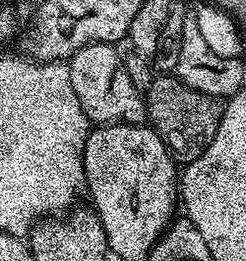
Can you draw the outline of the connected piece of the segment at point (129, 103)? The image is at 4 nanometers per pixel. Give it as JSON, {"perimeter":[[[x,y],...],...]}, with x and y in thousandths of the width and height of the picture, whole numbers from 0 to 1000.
{"perimeter":[[[378,161],[313,192],[276,230],[293,337],[309,352],[309,383],[325,383],[325,414],[341,414],[354,471],[528,467],[541,483],[569,483],[598,464],[581,349],[520,307],[512,241],[500,211],[480,211],[480,188],[476,172],[443,161]]]}

